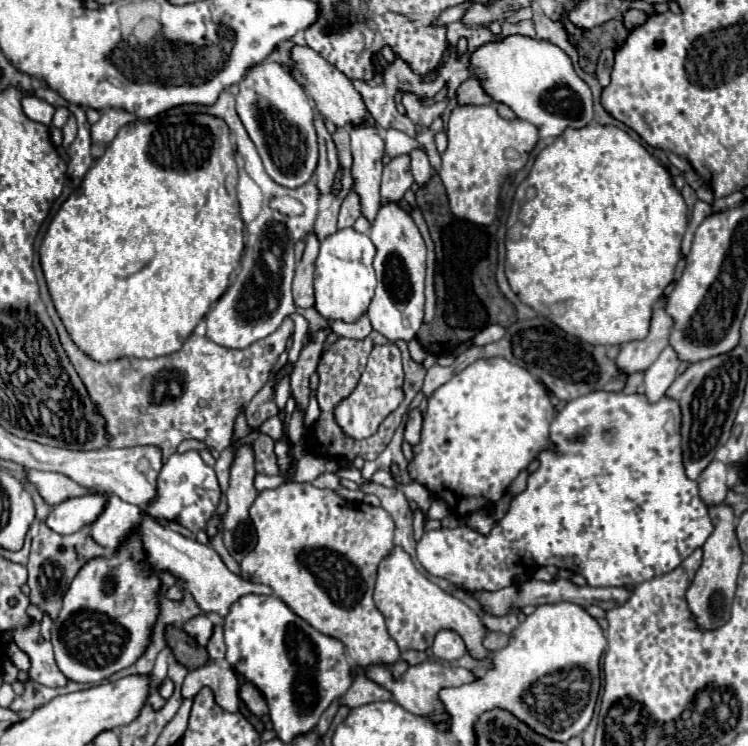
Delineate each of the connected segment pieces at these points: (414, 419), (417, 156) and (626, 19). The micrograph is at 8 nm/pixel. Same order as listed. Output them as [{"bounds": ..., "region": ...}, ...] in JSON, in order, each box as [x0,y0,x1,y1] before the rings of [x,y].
[{"bounds":[405,408,421,444],"region":[[[413,408],[409,410],[409,416],[407,416],[407,424],[405,424],[405,432],[409,432],[409,444],[417,444],[419,442],[419,432],[421,432],[421,410],[419,408]]]},{"bounds":[411,150,431,186],"region":[[[413,150],[411,152],[411,172],[413,172],[413,178],[419,186],[425,186],[429,182],[431,166],[429,166],[427,154],[423,150]]]},{"bounds":[623,9,648,32],"region":[[[630,9],[623,14],[623,23],[629,32],[643,24],[648,16],[645,12],[637,9]]]}]

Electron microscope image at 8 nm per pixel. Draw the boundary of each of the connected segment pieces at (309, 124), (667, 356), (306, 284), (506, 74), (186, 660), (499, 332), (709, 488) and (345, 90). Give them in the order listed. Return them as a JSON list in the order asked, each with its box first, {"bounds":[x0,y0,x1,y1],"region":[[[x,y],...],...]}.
[{"bounds":[235,60,317,188],"region":[[[267,60],[263,64],[251,66],[251,70],[247,70],[245,78],[239,82],[239,94],[235,96],[235,102],[237,102],[235,104],[237,114],[243,122],[249,138],[253,140],[267,174],[281,186],[287,186],[287,188],[303,186],[313,176],[315,166],[317,166],[317,134],[315,134],[315,126],[313,126],[313,108],[309,104],[305,90],[293,80],[293,76],[285,70],[283,64]]]},{"bounds":[645,346,681,402],"region":[[[667,346],[659,358],[645,370],[645,396],[649,402],[657,402],[661,396],[665,396],[667,388],[671,386],[671,382],[677,378],[677,368],[679,368],[681,360],[675,354],[675,350],[671,350],[671,346]]]},{"bounds":[293,232,319,308],"region":[[[311,232],[307,236],[305,252],[303,252],[301,262],[297,264],[295,280],[293,280],[293,300],[295,300],[295,306],[299,306],[299,308],[311,308],[315,304],[315,296],[313,296],[313,274],[315,274],[317,252],[319,252],[319,240]]]},{"bounds":[469,34,593,140],"region":[[[515,34],[487,42],[469,56],[469,70],[493,102],[507,104],[517,118],[535,124],[543,140],[561,136],[569,126],[583,128],[593,120],[591,88],[577,76],[569,54],[549,40]]]},{"bounds":[165,626,209,668],"region":[[[169,626],[165,632],[167,644],[173,650],[175,658],[179,664],[183,664],[185,668],[201,668],[209,662],[207,658],[207,650],[203,646],[199,646],[195,640],[191,640],[189,634],[185,634],[183,630]]]},{"bounds":[473,324,505,346],"region":[[[491,324],[487,328],[483,328],[475,338],[473,338],[473,344],[477,346],[485,346],[485,344],[491,344],[491,342],[497,342],[499,338],[503,338],[505,334],[505,328],[499,326],[499,324]]]},{"bounds":[697,462,727,506],"region":[[[711,462],[697,478],[699,496],[707,506],[717,506],[725,502],[727,494],[725,478],[727,478],[727,466],[721,462]]]},{"bounds":[291,46,369,128],"region":[[[295,46],[291,52],[297,70],[307,78],[307,94],[315,100],[317,110],[325,116],[325,120],[331,120],[337,128],[343,126],[355,126],[355,122],[363,122],[363,118],[369,118],[369,112],[365,108],[365,102],[361,94],[353,88],[353,82],[339,72],[335,66],[331,66],[327,60],[323,60],[319,54],[315,54],[307,46]]]}]

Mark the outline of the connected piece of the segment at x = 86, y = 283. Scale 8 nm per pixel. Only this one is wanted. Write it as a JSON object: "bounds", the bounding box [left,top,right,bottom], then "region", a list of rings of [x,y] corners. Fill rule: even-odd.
{"bounds":[39,114,245,362],"region":[[[181,114],[181,116],[159,116],[155,120],[137,120],[127,126],[123,126],[115,140],[105,148],[105,154],[95,160],[93,168],[85,174],[79,190],[71,194],[59,212],[53,216],[47,234],[39,248],[39,260],[45,274],[49,296],[55,304],[55,310],[83,354],[95,362],[111,362],[119,358],[159,358],[165,354],[177,352],[183,342],[189,338],[197,322],[207,314],[213,302],[219,300],[219,296],[229,286],[231,272],[239,266],[241,254],[243,254],[243,230],[245,224],[239,214],[239,202],[235,194],[237,186],[237,164],[235,164],[235,150],[231,144],[229,128],[223,120],[209,116],[209,114]]]}

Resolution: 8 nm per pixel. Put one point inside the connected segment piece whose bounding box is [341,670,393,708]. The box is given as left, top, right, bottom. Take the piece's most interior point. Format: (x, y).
(363, 690)

